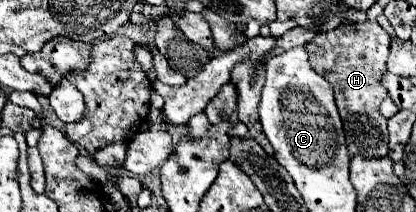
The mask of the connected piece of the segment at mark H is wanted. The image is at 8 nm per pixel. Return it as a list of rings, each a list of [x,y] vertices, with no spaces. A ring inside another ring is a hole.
[[[376,21],[350,23],[338,27],[336,31],[320,33],[306,45],[306,51],[310,55],[310,65],[334,89],[336,105],[344,121],[350,155],[380,157],[380,159],[388,157],[388,127],[386,119],[378,111],[380,103],[388,95],[386,89],[380,85],[380,79],[386,73],[388,47],[390,47],[390,35]]]

